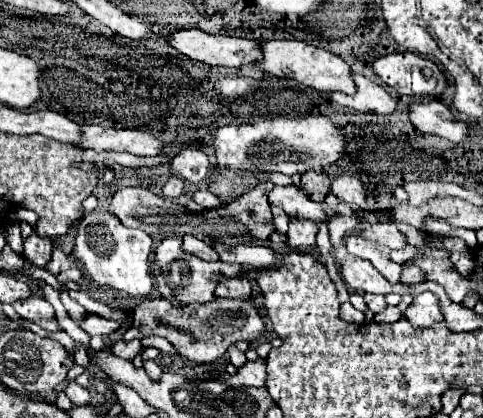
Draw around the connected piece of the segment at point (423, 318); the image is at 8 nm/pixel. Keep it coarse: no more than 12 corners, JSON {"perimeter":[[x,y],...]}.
{"perimeter":[[431,292],[415,296],[403,316],[415,328],[443,322]]}

